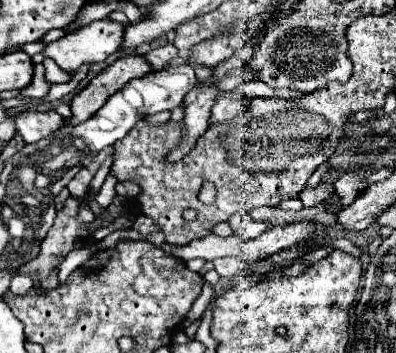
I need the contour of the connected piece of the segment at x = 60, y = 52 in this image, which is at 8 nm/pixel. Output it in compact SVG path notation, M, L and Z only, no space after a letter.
M112 19L92 21L66 37L48 43L44 49L46 57L52 57L64 71L78 71L82 63L100 63L124 41L124 23Z

